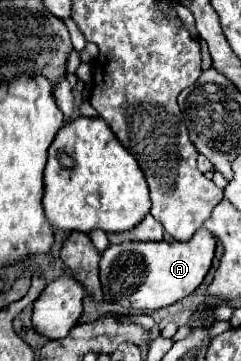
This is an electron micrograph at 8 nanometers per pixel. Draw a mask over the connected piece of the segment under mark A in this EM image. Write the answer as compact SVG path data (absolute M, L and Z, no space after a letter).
M200 228L188 242L126 242L108 246L100 260L100 282L110 304L136 310L158 310L192 294L208 274L216 252L216 240Z

